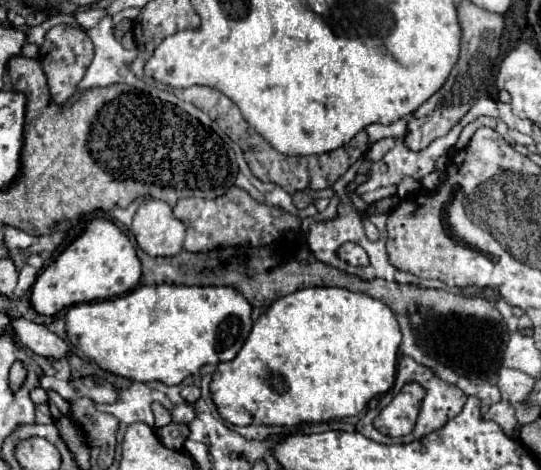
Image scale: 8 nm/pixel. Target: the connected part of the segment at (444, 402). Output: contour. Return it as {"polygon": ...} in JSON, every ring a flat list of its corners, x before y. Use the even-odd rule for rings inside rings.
{"polygon":[[402,356,400,358,400,362,397,365,397,373,396,373,396,382,394,382,394,386,392,386,392,390,390,392,386,392,382,398,380,398,380,402,378,402,378,406,376,406,376,410,368,410,366,412,366,416,364,418,360,418,358,422,356,422,356,432,360,432,362,436,366,436,366,438,370,438,370,440,376,440,376,442,382,442,382,444,406,444,406,442,414,442,414,440,420,440,422,436,426,436,426,434,430,434,430,432,434,432,434,430,438,430,438,428,442,428,450,418,454,418,454,416,458,416,460,414,460,410,462,410,462,406,464,406,464,402,466,402,466,394,458,388,458,386,454,386,454,384,448,384,448,382,444,382,444,380,440,380,430,368,426,368,426,366,422,366,422,364,418,364,414,358,410,358,410,356],[408,382,416,382,416,384,420,384,424,390,426,390,426,396,424,396,424,400,422,400,422,408,420,408,420,414,418,414,418,422,416,422,416,426,414,426,414,430,408,434,408,436,402,436,402,438,392,438,392,436,384,436,384,434,380,434,374,426,372,426,372,420,378,416,378,412,400,392,400,388,404,386,404,384,408,384]]}

